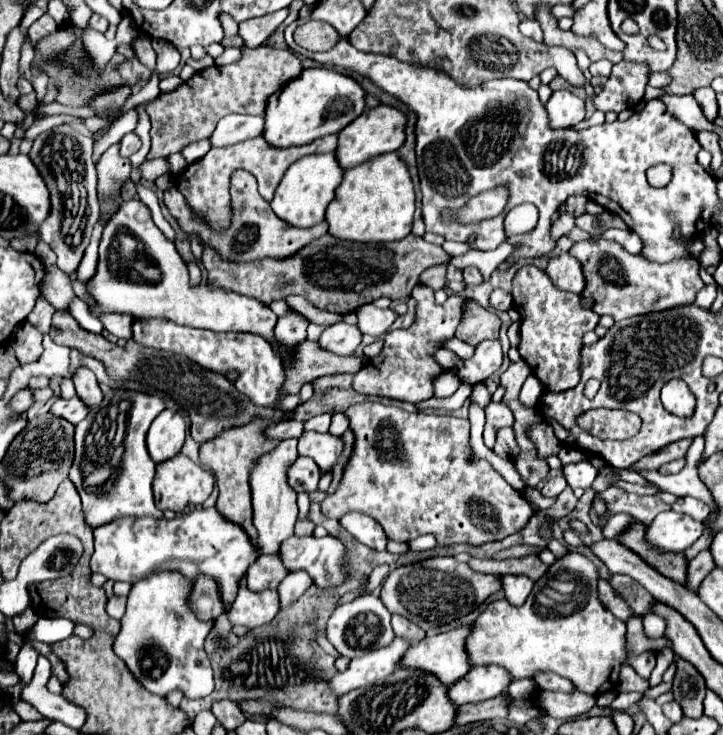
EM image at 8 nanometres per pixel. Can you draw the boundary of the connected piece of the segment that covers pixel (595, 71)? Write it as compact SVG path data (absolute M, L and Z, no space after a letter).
M598 60L598 62L590 64L592 76L610 76L610 70L612 70L612 62L608 62L608 60Z

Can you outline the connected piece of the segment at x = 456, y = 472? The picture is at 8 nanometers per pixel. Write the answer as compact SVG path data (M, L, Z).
M378 402L354 404L346 410L350 428L356 434L354 454L344 470L342 482L332 496L322 502L322 514L342 518L350 512L372 516L394 542L410 542L422 534L434 534L440 546L486 544L516 534L534 514L534 508L484 460L468 460L470 422L454 416L426 416L404 412Z

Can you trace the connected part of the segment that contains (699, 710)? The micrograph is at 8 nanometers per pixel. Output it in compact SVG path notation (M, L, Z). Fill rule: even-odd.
M676 660L676 676L672 680L674 700L682 706L686 718L700 718L704 714L702 700L706 692L704 678L700 672L686 660Z

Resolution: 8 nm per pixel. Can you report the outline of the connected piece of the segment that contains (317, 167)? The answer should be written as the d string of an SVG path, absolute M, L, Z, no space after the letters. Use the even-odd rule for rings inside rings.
M322 154L322 156L306 156L298 160L294 166L290 166L276 188L274 200L270 202L274 214L296 228L310 228L314 224L320 224L324 220L326 206L334 198L334 190L338 188L342 180L342 168L338 166L334 154Z

